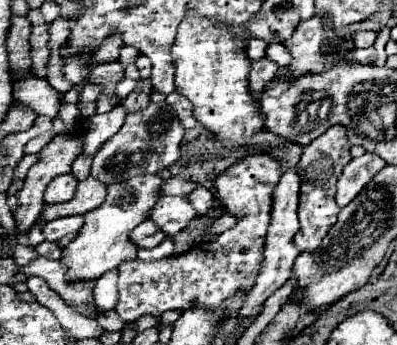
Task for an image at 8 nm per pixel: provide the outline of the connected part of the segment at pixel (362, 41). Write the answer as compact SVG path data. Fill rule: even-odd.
M357 31L355 33L355 47L371 47L377 39L375 31Z

